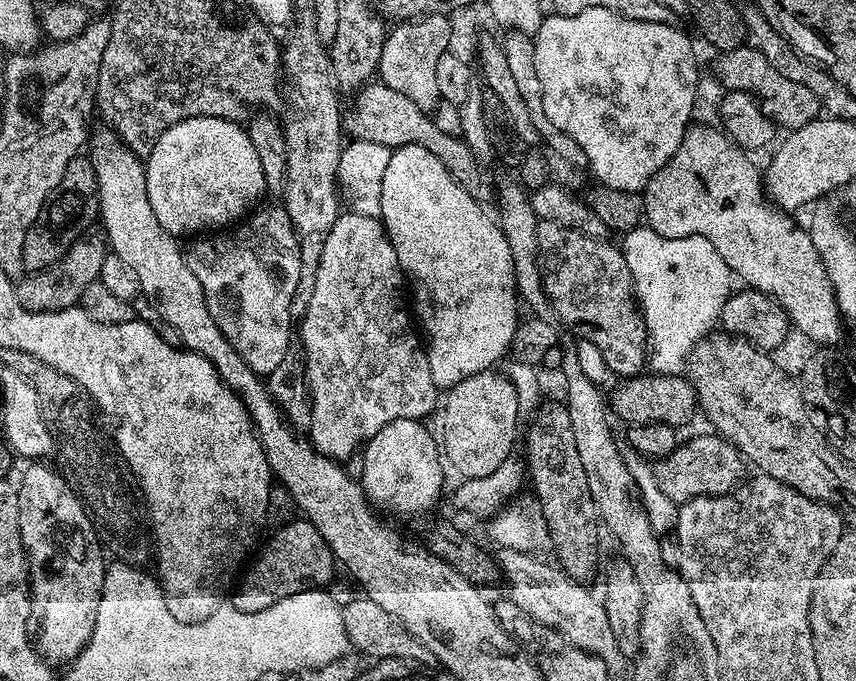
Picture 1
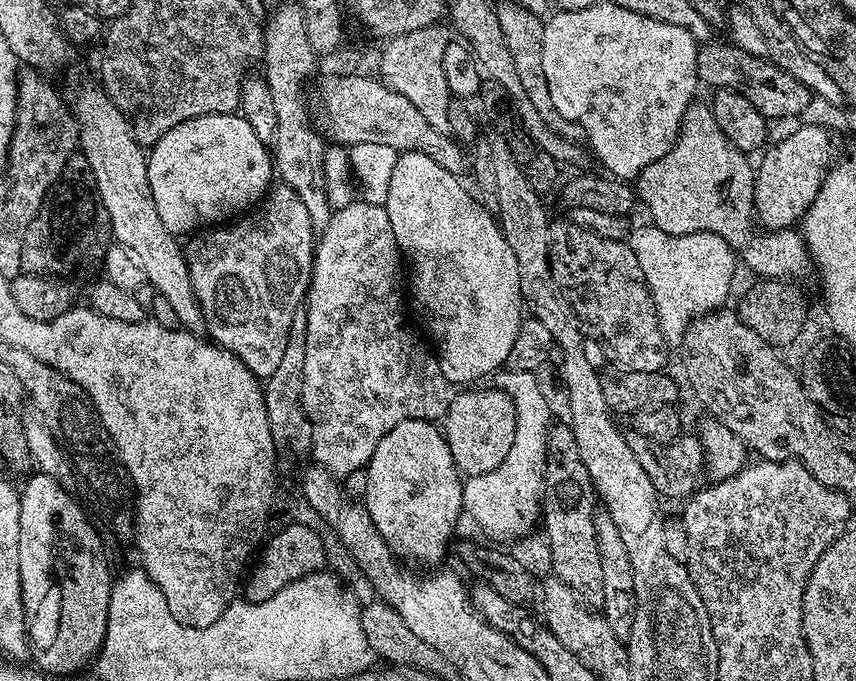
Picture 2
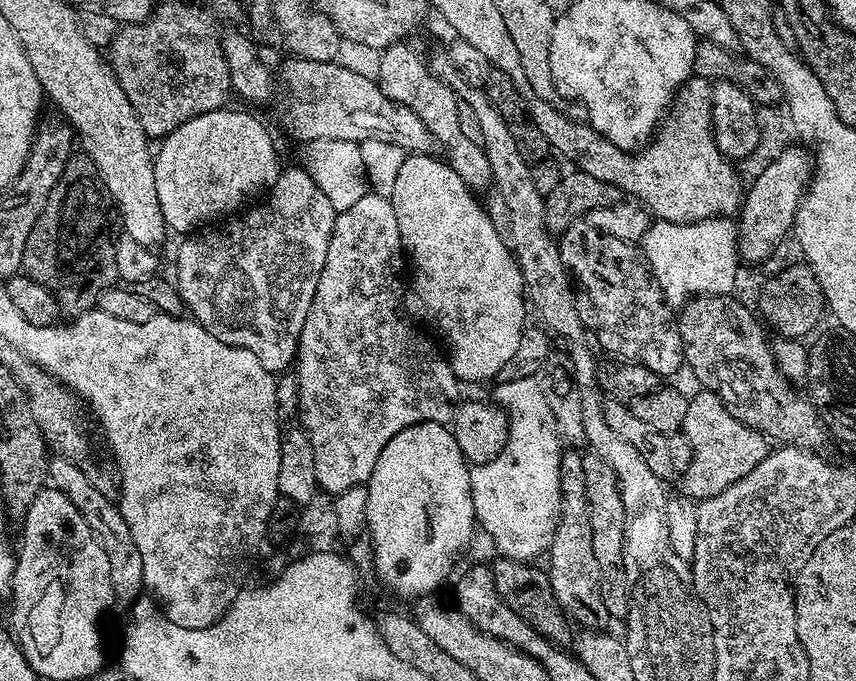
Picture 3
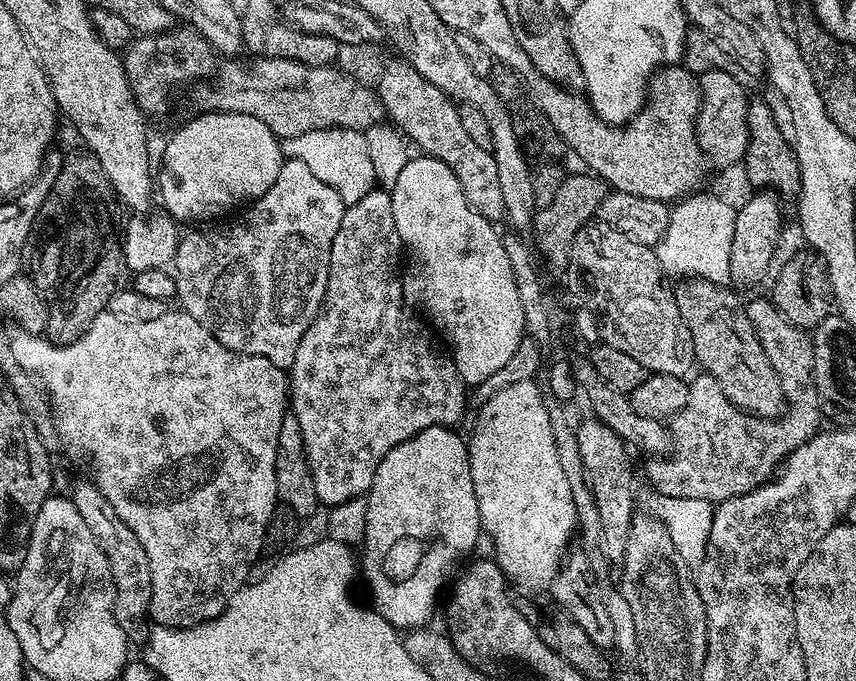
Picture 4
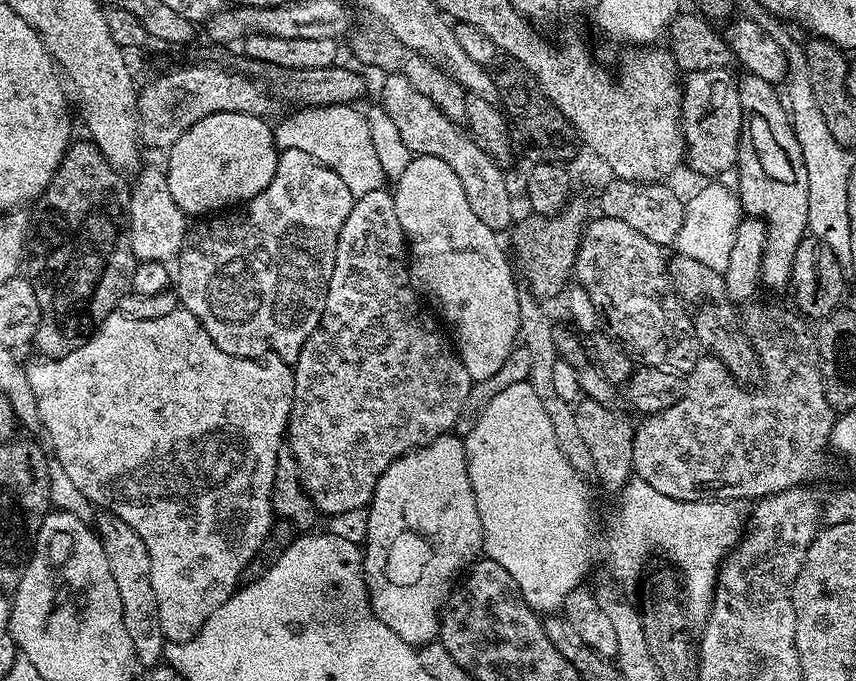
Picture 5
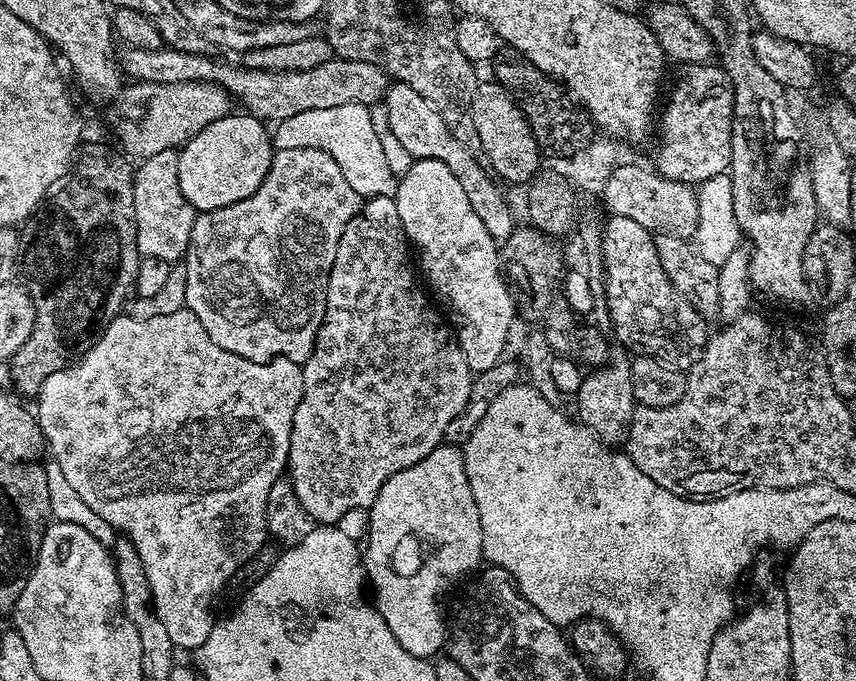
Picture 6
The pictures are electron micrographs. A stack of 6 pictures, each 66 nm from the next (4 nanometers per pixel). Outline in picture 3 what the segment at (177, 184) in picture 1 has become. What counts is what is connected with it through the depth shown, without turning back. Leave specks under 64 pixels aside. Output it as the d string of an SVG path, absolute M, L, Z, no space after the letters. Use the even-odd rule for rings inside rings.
M225 106L182 122L178 130L163 137L161 144L164 145L155 149L152 161L154 190L158 190L158 206L162 206L162 218L171 231L173 228L176 232L184 232L180 234L192 234L213 222L223 221L239 213L251 196L259 197L265 190L271 189L273 182L280 177L282 163L276 157L276 148L272 145L267 126L248 112L231 112L230 109Z

